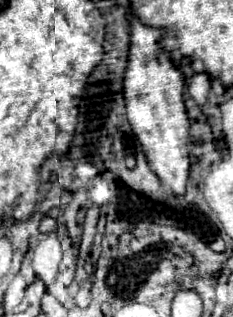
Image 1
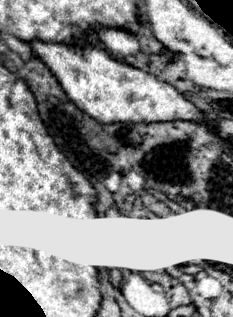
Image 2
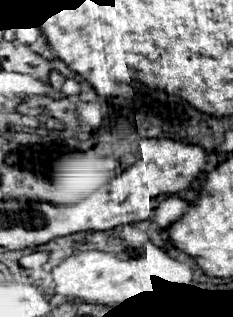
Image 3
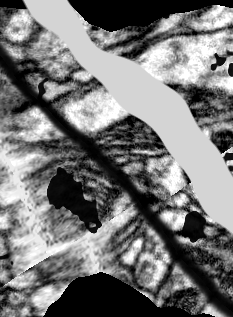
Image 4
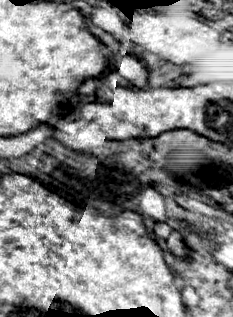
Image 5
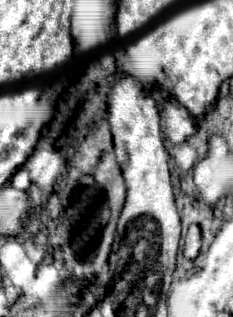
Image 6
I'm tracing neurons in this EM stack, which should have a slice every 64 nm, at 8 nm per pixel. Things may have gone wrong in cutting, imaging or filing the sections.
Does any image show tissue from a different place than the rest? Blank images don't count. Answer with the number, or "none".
4

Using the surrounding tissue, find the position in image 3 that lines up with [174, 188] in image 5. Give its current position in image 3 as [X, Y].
[62, 135]

